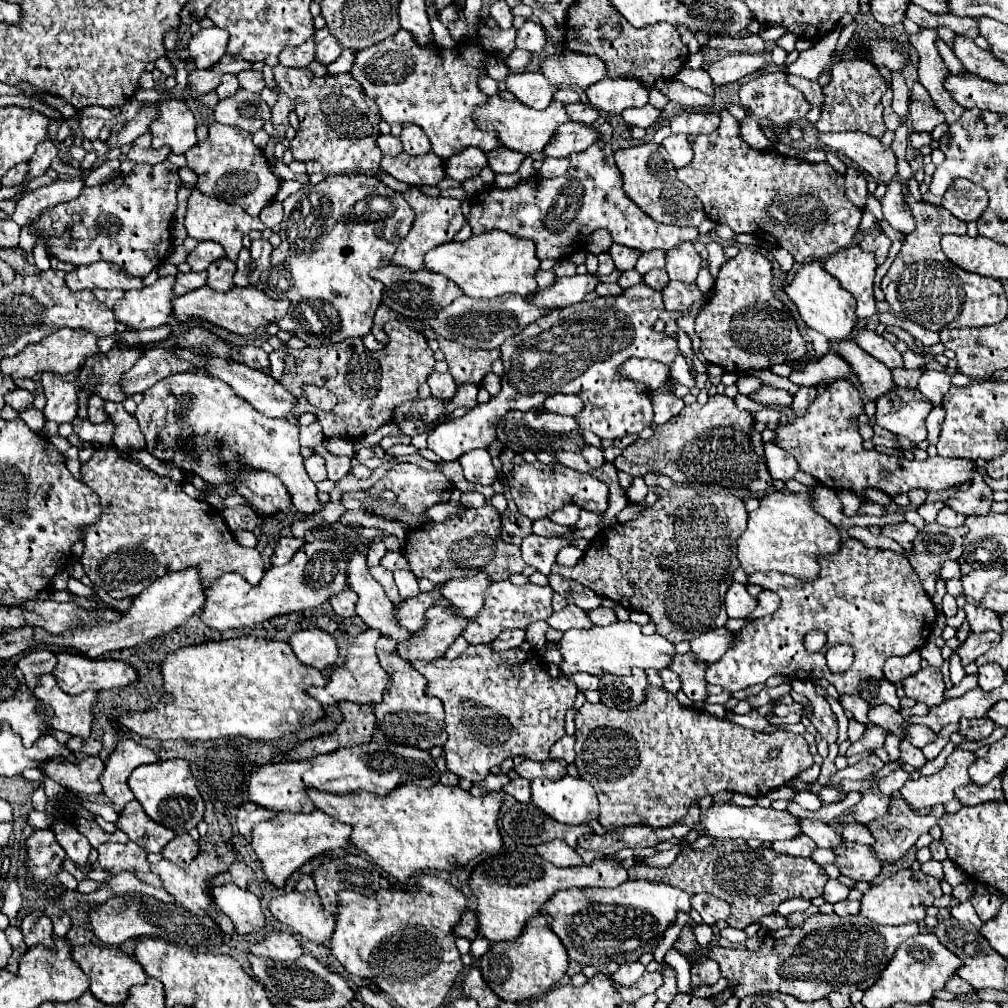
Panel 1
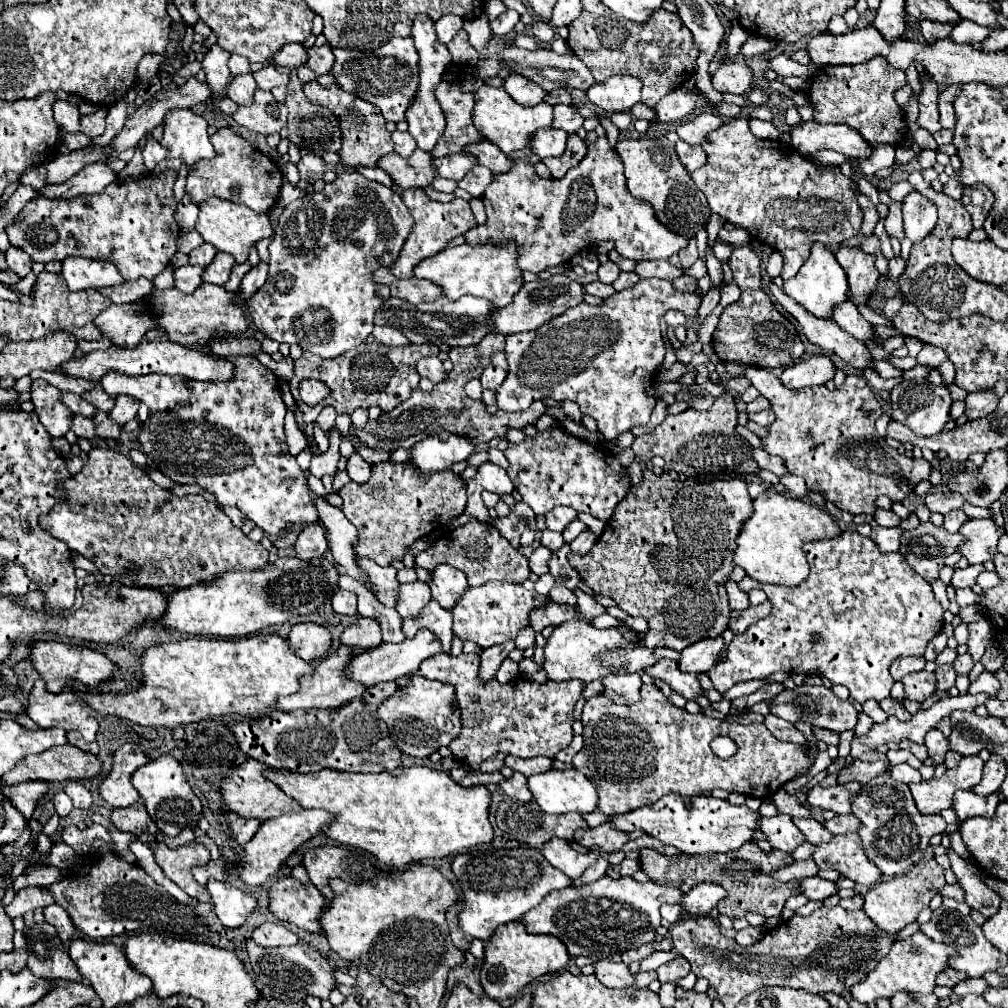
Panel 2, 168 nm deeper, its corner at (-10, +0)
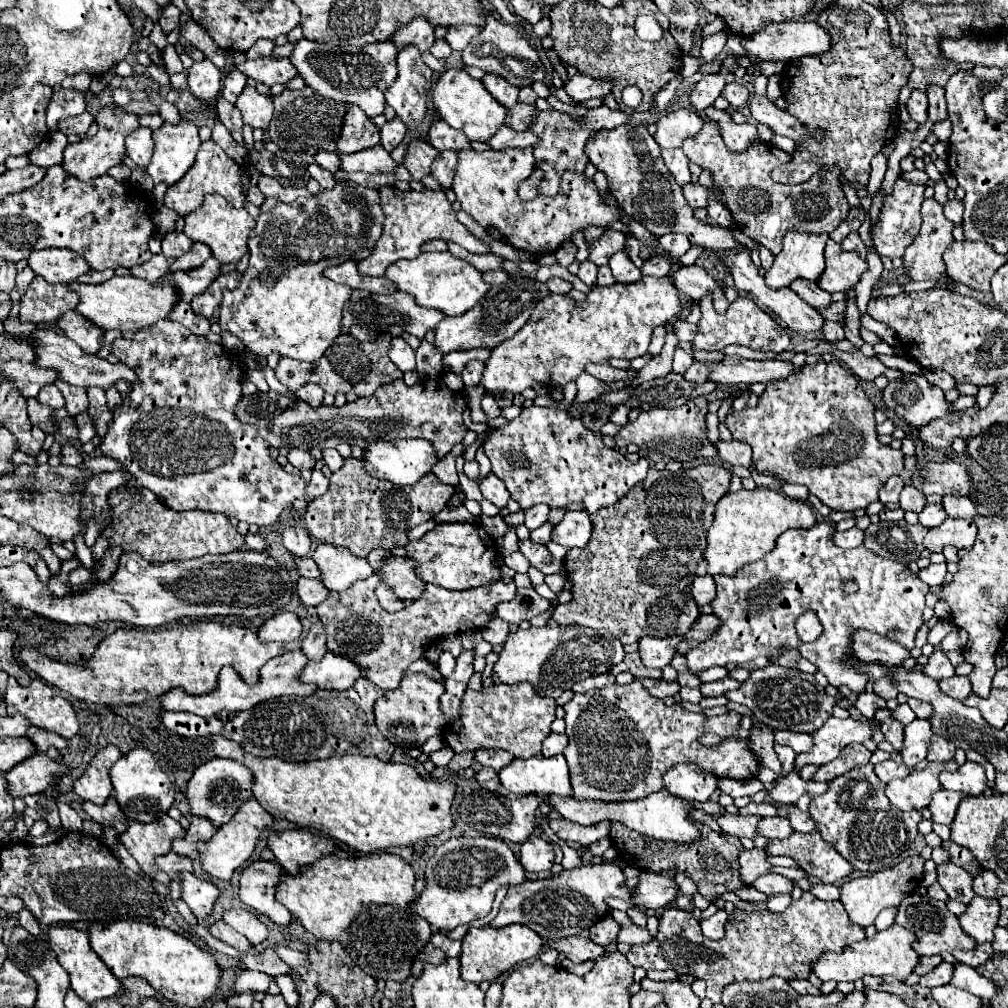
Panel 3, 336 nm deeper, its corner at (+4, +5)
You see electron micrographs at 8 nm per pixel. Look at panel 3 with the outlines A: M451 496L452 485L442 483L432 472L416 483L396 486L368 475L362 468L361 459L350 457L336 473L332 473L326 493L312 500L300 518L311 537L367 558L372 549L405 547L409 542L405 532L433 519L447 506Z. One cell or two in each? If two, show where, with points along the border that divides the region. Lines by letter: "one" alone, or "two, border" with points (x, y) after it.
A: one

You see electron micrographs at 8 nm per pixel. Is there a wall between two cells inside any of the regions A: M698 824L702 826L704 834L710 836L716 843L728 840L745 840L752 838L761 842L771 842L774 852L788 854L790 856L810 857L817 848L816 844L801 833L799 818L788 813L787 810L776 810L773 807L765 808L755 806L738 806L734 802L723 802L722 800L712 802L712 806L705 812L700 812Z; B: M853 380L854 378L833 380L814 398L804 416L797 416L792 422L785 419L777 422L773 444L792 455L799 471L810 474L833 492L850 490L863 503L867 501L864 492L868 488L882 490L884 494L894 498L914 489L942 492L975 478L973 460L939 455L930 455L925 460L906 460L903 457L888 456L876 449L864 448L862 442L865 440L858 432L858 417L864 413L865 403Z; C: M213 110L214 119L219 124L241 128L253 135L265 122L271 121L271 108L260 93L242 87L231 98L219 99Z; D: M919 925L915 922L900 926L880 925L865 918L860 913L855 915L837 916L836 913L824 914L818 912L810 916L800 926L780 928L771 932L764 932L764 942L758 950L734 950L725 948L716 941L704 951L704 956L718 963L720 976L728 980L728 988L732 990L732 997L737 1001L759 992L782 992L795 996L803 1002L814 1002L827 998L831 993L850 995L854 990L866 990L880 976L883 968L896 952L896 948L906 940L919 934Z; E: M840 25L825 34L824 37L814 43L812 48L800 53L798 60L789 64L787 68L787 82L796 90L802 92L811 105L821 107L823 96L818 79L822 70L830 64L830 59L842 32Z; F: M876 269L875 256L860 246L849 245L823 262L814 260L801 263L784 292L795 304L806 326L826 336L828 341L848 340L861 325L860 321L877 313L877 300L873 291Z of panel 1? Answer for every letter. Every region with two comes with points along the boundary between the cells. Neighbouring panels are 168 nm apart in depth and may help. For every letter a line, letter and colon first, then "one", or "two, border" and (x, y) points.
A: two, border (800, 833), (789, 839), (775, 839), (771, 842)
B: one
C: one
D: one
E: two, border (787, 75), (793, 74), (817, 81)
F: two, border (822, 262), (823, 266), (855, 299), (854, 312), (860, 320)

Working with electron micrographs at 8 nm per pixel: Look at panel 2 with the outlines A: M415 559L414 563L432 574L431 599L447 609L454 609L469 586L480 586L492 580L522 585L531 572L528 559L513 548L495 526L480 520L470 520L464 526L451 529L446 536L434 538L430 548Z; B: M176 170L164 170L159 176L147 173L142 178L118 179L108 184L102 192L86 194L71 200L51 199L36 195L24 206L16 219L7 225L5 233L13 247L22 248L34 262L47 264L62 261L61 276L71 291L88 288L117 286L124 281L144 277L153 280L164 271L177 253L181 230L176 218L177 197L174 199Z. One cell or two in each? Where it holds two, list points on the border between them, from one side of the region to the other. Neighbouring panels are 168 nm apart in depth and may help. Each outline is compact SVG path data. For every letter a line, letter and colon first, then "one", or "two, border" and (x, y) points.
A: two, border (431, 573), (441, 563), (449, 564), (461, 569), (465, 573), (467, 582), (470, 585)
B: two, border (62, 261), (70, 256), (107, 260), (114, 264), (125, 280)

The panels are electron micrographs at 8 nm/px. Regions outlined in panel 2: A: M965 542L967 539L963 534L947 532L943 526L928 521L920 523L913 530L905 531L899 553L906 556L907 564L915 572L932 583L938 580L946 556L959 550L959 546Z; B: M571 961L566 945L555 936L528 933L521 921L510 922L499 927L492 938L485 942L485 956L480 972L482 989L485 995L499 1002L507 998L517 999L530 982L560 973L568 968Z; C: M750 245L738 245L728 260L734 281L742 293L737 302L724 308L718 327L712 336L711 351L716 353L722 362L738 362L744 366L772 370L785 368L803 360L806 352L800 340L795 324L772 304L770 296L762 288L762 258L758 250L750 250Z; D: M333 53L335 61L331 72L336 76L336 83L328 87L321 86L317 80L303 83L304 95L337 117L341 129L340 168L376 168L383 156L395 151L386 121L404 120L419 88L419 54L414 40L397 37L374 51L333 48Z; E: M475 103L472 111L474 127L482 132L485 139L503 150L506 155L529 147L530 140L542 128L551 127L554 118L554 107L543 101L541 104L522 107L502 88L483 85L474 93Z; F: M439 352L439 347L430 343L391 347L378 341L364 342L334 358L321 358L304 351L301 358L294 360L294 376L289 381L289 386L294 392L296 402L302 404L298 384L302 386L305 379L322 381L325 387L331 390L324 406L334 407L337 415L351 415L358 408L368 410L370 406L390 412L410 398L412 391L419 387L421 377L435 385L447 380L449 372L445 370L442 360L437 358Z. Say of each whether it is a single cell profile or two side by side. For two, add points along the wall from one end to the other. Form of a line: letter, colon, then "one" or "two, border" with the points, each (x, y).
A: one
B: one
C: one
D: two, border (336, 83), (343, 89), (370, 101), (386, 120)
E: one
F: two, border (436, 357), (423, 357), (414, 365), (414, 369), (421, 376)

